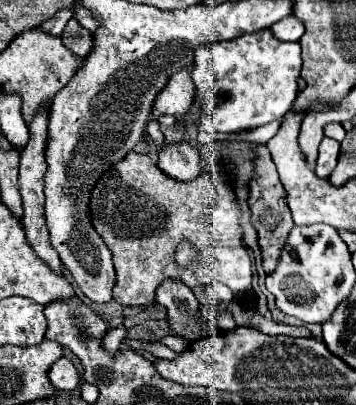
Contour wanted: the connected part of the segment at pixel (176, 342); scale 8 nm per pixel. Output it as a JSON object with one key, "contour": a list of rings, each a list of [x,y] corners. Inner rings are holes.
{"contour":[[[173,335],[163,337],[163,339],[161,339],[161,343],[165,343],[167,347],[177,353],[183,351],[188,346],[188,342],[184,338]]]}

